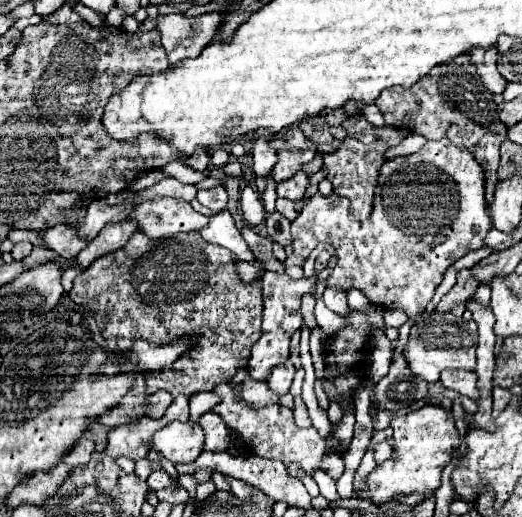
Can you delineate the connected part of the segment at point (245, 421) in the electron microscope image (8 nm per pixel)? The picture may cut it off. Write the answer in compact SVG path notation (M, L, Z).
M225 382L221 386L215 386L213 390L215 394L219 394L223 398L221 404L217 404L213 410L225 420L225 424L239 432L239 436L243 438L245 446L257 454L257 456L263 456L263 458L275 458L275 460L281 460L283 464L289 464L289 462L297 462L307 474L313 474L315 468L319 468L319 462L325 454L325 448L327 446L333 446L337 448L339 446L339 440L333 438L333 434L325 440L317 434L315 428L297 428L295 420L293 420L293 412L279 406L279 404L273 404L269 408L249 408L243 400L241 402L235 402L235 394L233 394L233 384L231 382Z

